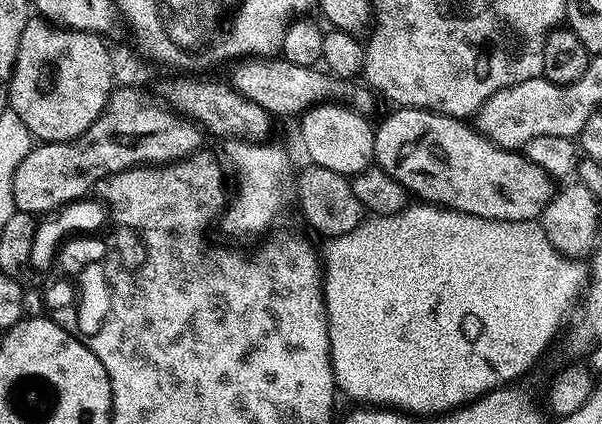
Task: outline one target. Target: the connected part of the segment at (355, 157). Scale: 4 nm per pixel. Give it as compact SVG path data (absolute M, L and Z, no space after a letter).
M315 103L301 114L302 145L306 148L309 164L328 167L328 171L336 171L353 175L371 168L374 159L375 126L369 125L360 114L346 105L326 105Z

